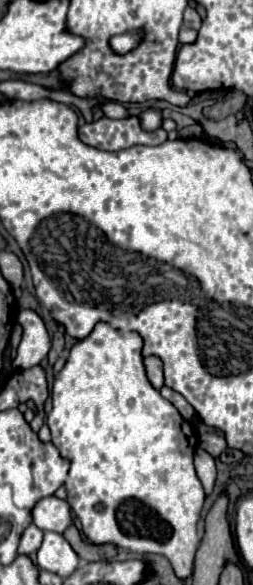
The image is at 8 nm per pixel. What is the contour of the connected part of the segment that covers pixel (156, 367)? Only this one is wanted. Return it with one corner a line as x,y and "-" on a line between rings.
155,355
145,357
145,370
151,385
155,389
161,389
163,387
163,363
161,363
161,359

